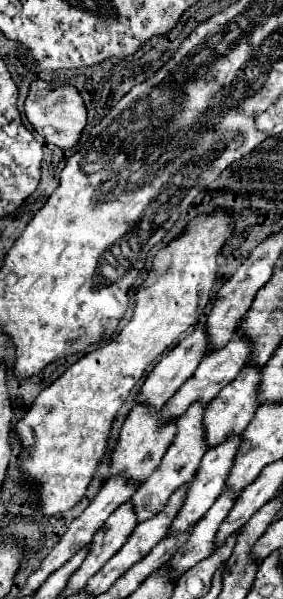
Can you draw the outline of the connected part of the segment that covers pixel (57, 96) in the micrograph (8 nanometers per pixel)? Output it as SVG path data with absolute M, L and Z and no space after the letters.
M36 81L30 87L28 99L26 99L26 117L36 133L40 133L48 143L70 149L78 143L84 127L86 127L86 107L80 97L80 93L70 85L48 85L44 81Z

